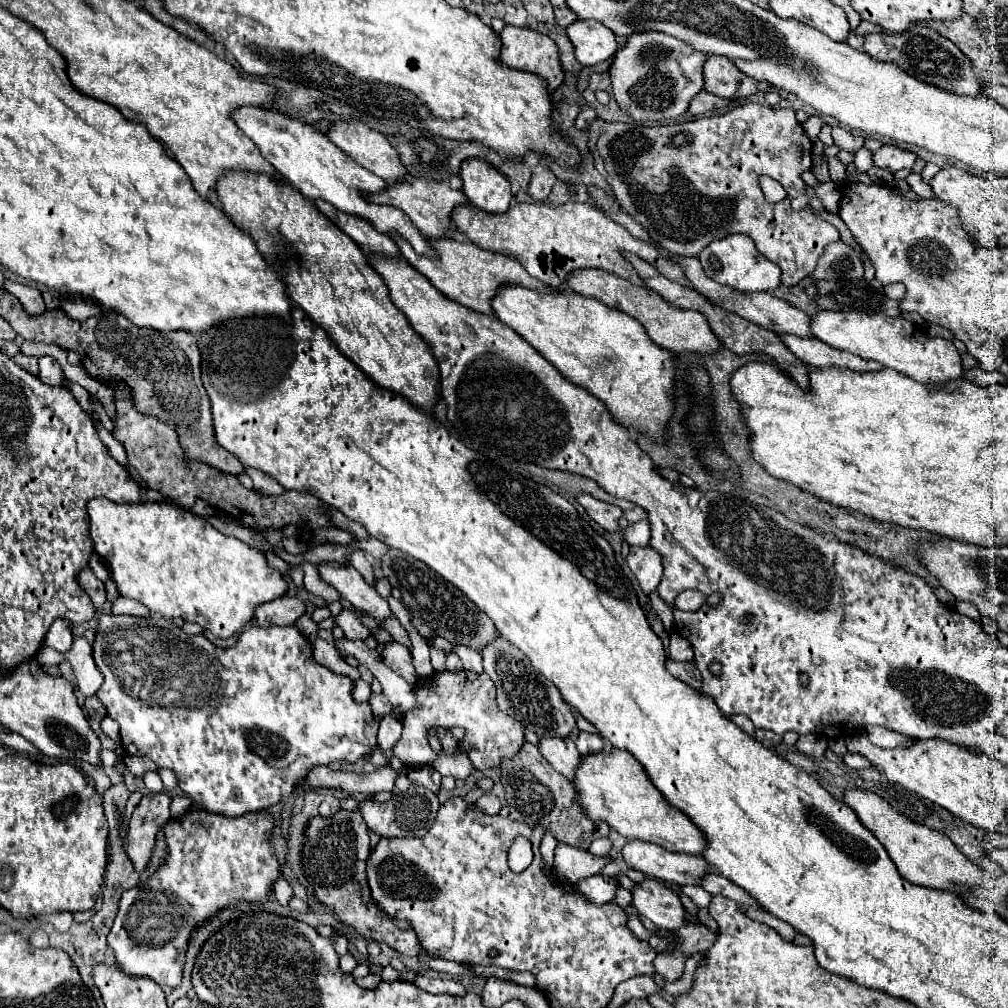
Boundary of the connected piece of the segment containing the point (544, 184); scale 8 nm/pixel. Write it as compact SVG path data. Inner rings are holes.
M536 165L532 169L532 181L528 185L528 193L536 201L546 201L546 197L552 193L552 187L554 187L556 181L558 179L556 179L556 175L550 169L546 169L542 165Z

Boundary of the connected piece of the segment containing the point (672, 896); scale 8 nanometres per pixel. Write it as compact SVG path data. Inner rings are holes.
M644 879L632 889L632 907L664 931L678 929L688 921L680 897L654 879Z

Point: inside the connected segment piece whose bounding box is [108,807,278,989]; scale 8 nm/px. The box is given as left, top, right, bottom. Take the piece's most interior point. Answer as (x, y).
(213, 860)

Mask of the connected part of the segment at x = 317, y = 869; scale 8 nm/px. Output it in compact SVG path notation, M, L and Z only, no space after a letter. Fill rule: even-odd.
M336 811L330 817L312 817L306 825L304 837L302 869L308 881L314 879L314 897L322 905L330 907L342 923L354 927L366 941L386 943L408 957L416 957L418 953L422 953L416 933L410 931L408 923L400 923L398 919L380 915L370 899L370 887L366 881L366 859L370 855L370 841L368 827L358 811Z

